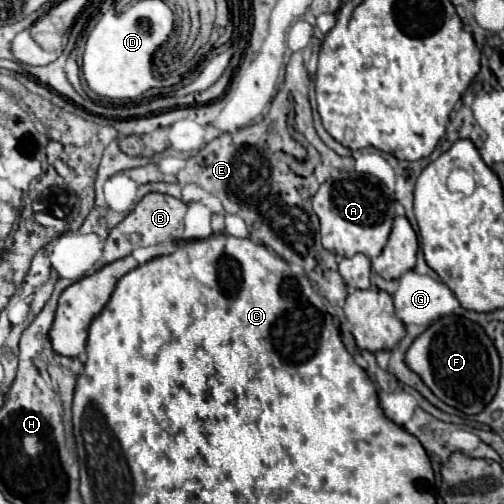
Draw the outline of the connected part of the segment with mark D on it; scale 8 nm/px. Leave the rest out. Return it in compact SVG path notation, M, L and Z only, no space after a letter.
M139 1L123 13L109 9L95 29L89 33L83 51L83 77L91 91L99 97L133 101L153 88L168 88L178 84L181 77L158 79L153 76L151 59L155 49L167 41L173 31L173 13L163 1Z

